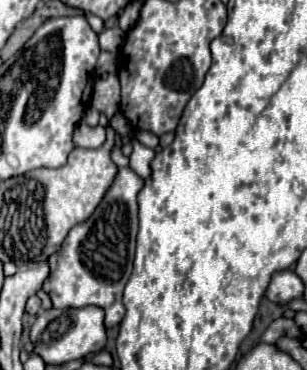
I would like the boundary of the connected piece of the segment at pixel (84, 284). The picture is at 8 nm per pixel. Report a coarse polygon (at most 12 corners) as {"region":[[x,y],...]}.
{"region":[[121,168],[89,220],[49,258],[53,308],[125,316],[137,194]]}

